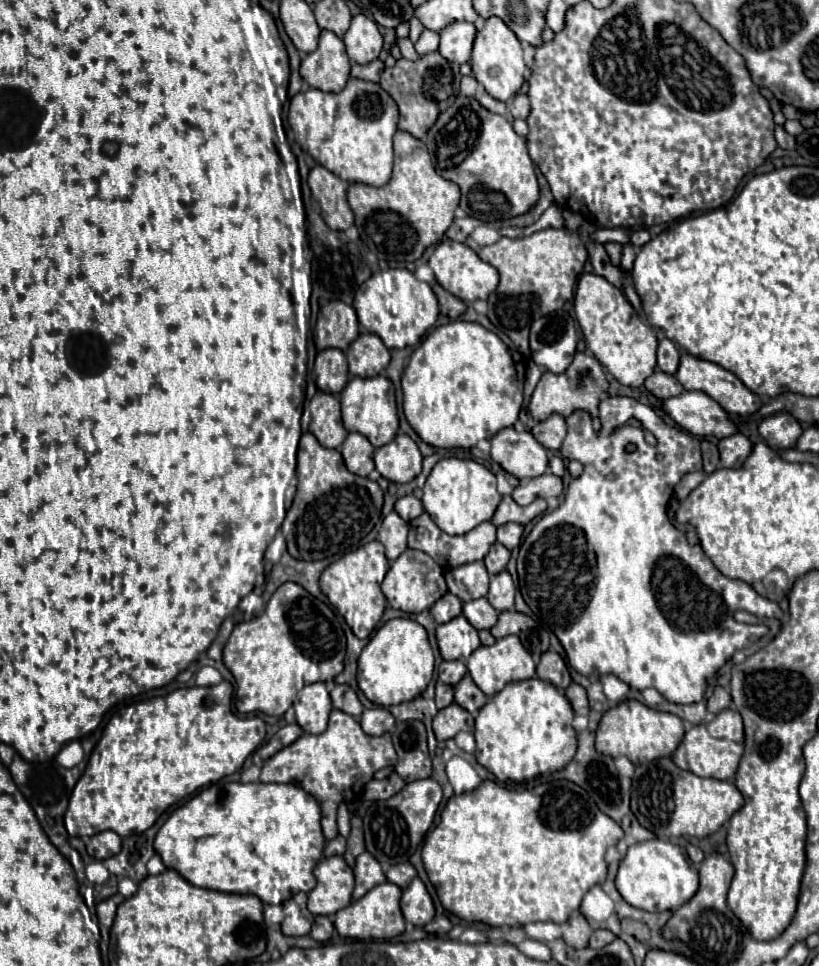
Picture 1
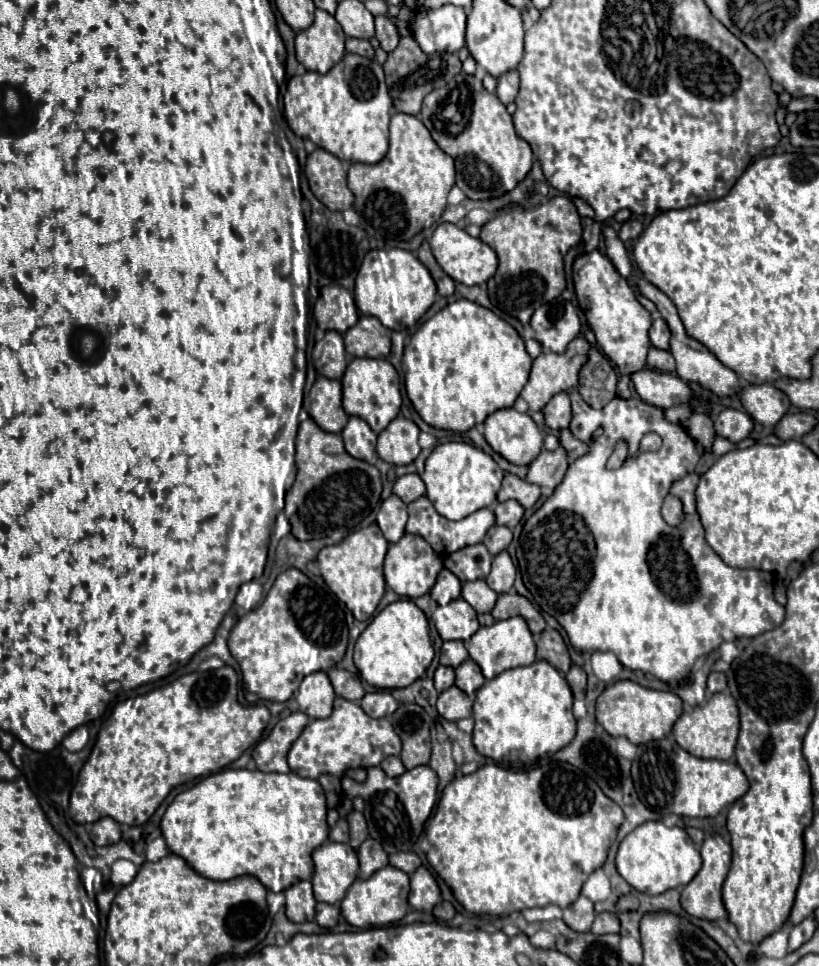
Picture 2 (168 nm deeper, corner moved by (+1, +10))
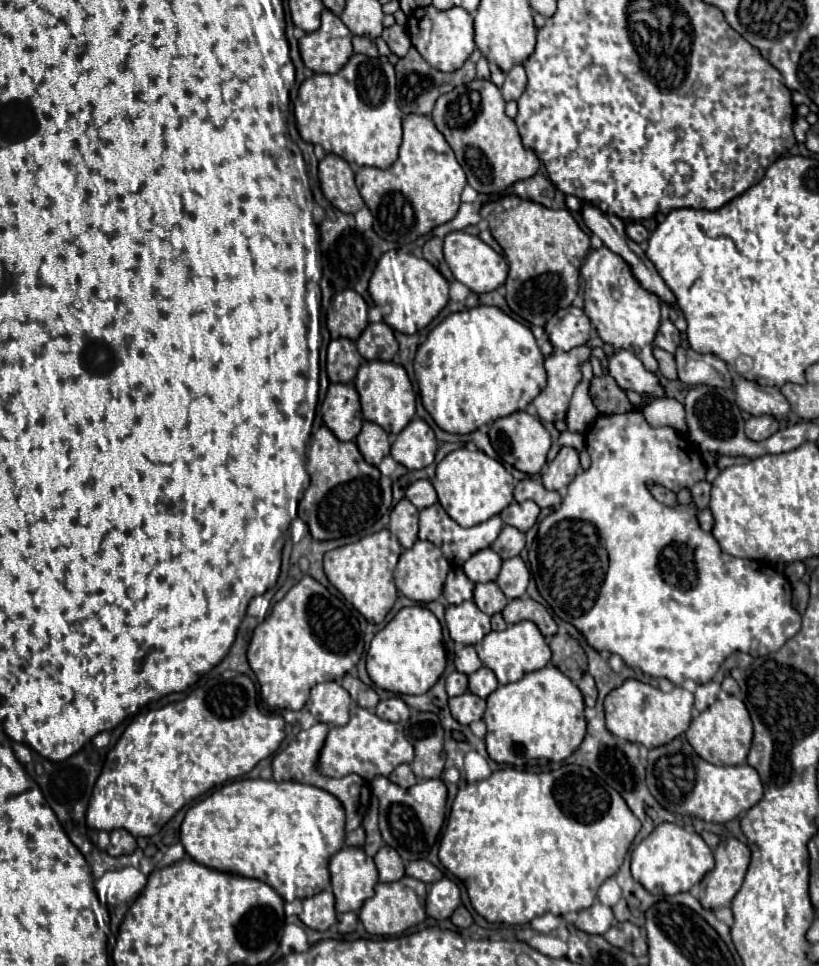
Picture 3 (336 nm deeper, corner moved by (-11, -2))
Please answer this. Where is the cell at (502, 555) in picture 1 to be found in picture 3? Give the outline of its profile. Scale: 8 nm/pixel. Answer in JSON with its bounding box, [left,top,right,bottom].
[492,526,524,560]

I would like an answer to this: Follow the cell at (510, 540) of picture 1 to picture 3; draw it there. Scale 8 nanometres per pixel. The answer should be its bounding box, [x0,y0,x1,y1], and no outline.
[500,500,540,532]

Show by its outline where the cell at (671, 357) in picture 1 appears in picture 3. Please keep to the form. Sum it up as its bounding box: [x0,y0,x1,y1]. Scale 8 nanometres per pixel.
[654,320,680,352]

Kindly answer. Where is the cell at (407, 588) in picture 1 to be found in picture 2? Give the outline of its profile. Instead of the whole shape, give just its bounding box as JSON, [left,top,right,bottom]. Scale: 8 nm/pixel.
[384,534,444,598]

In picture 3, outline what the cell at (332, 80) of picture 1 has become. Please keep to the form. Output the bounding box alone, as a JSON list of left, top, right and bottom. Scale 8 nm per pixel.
[300,10,352,74]

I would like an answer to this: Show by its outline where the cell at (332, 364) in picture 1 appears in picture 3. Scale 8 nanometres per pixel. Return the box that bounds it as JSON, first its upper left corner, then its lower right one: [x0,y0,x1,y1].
[328,338,362,384]

